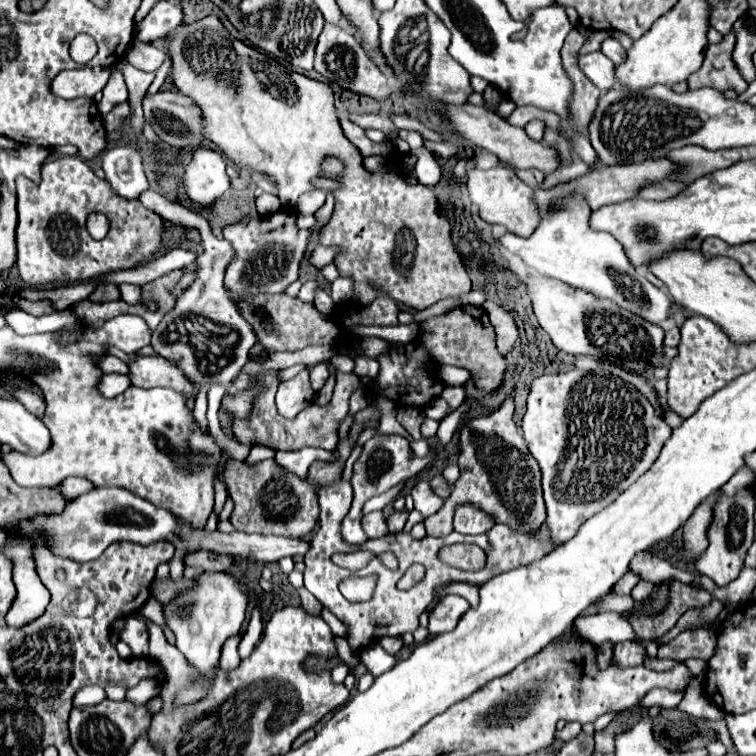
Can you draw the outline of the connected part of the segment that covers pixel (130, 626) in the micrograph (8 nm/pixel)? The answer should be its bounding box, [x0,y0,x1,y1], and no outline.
[121,612,149,656]

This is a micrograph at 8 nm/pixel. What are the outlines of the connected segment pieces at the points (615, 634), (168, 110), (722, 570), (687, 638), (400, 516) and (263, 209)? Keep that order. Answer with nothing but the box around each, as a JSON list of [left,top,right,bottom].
[[575,612,635,646],[143,90,211,148],[695,492,755,586],[659,628,715,662],[385,510,409,534],[255,192,281,214]]

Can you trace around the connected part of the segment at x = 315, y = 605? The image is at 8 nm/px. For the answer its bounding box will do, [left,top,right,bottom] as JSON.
[297,588,323,614]

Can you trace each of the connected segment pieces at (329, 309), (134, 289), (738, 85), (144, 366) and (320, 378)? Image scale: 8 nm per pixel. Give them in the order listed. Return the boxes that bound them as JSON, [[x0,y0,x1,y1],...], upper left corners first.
[[313,288,335,314],[119,284,141,304],[689,32,749,94],[129,358,193,410],[311,362,329,390]]

